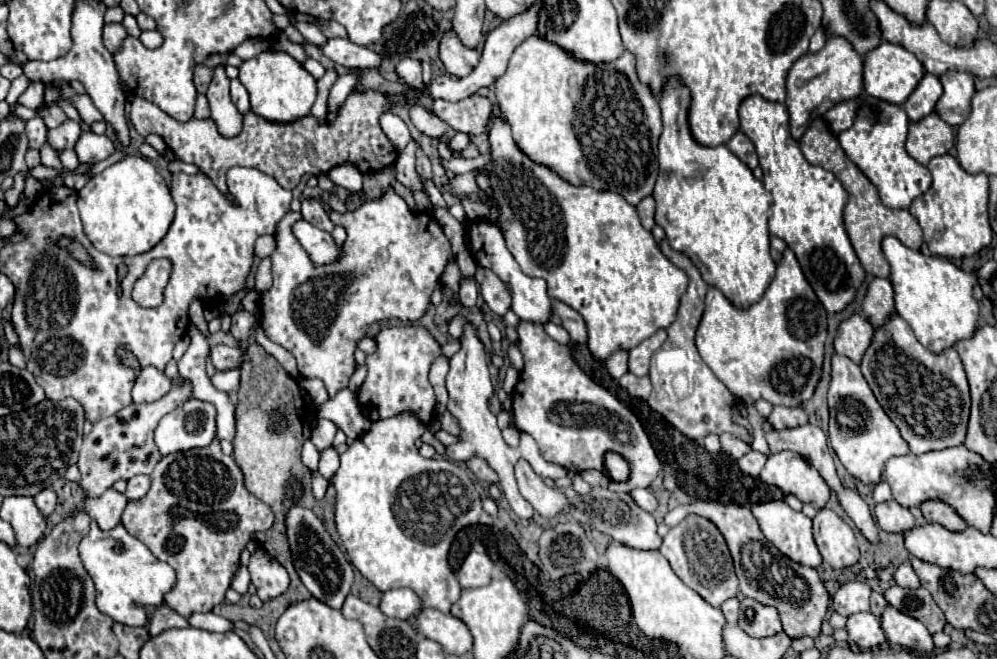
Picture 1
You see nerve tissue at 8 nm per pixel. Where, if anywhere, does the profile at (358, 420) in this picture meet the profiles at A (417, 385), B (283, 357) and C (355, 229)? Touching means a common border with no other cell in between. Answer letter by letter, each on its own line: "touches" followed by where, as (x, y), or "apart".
A: touches (361, 408)
B: apart
C: touches (338, 391)

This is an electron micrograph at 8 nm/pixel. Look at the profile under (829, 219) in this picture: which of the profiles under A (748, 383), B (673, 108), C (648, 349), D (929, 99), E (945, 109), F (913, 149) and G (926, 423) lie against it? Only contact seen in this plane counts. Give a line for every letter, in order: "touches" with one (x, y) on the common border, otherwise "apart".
A: touches (807, 280)
B: touches (769, 206)
C: apart
D: apart
E: apart
F: apart
G: apart

